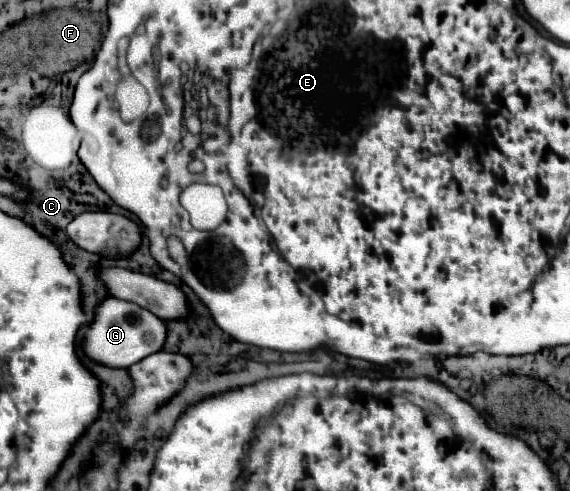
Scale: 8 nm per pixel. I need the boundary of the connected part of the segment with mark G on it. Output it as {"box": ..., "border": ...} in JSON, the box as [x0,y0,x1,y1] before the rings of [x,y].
{"box":[83,296,165,368],"border":[[[107,296],[95,308],[95,320],[83,336],[83,352],[87,358],[109,368],[129,368],[145,356],[159,352],[165,344],[165,322],[145,308],[137,308],[123,300]]]}

